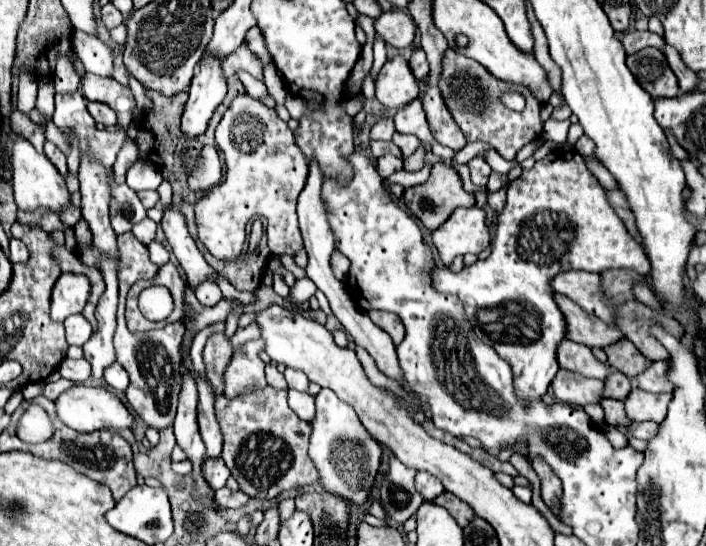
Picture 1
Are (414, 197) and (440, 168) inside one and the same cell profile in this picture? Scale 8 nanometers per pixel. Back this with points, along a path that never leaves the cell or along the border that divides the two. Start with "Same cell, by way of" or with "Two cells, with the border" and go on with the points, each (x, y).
Same cell, by way of (422, 191)

